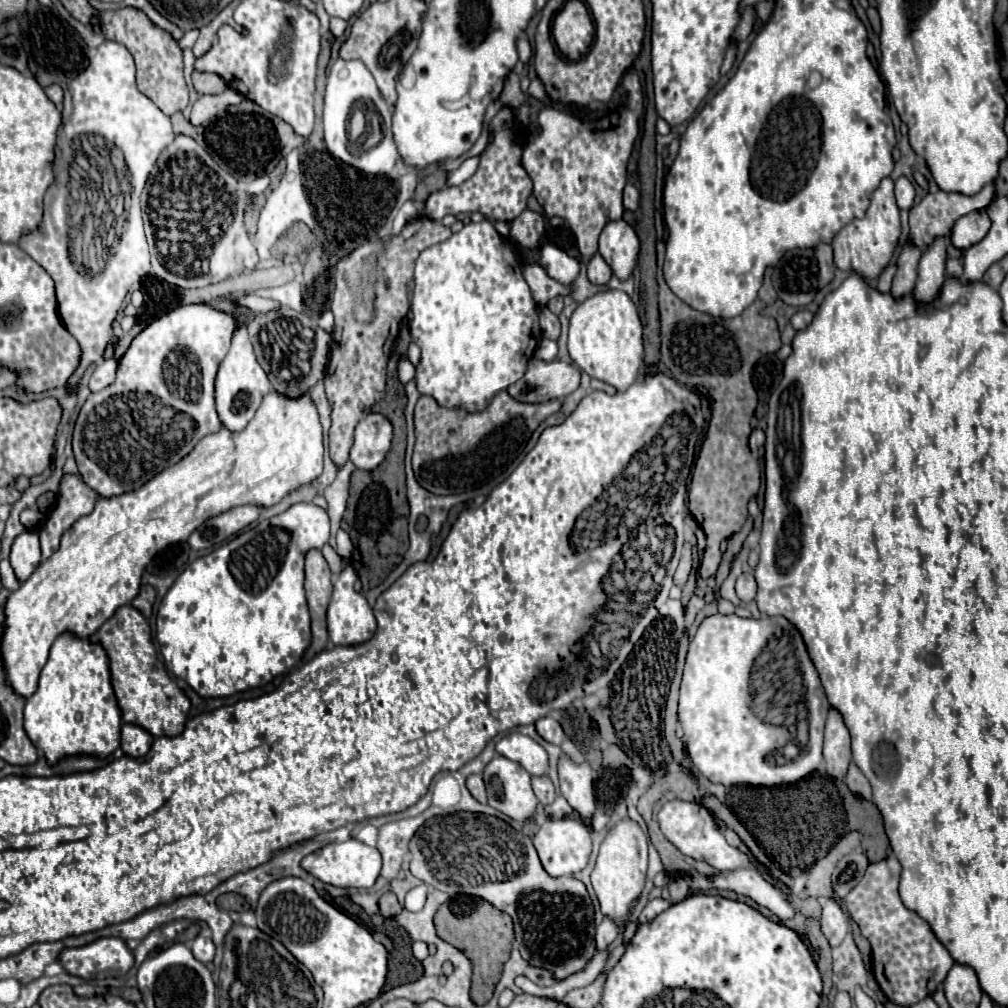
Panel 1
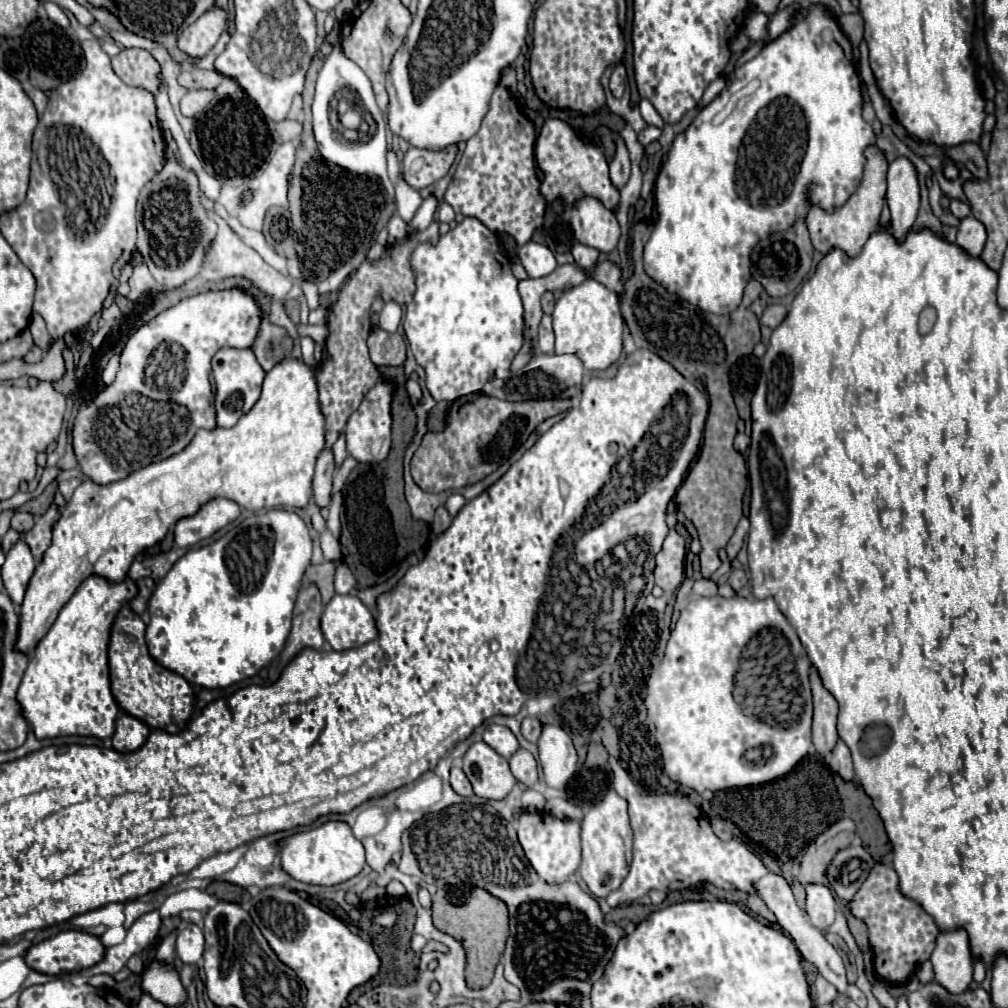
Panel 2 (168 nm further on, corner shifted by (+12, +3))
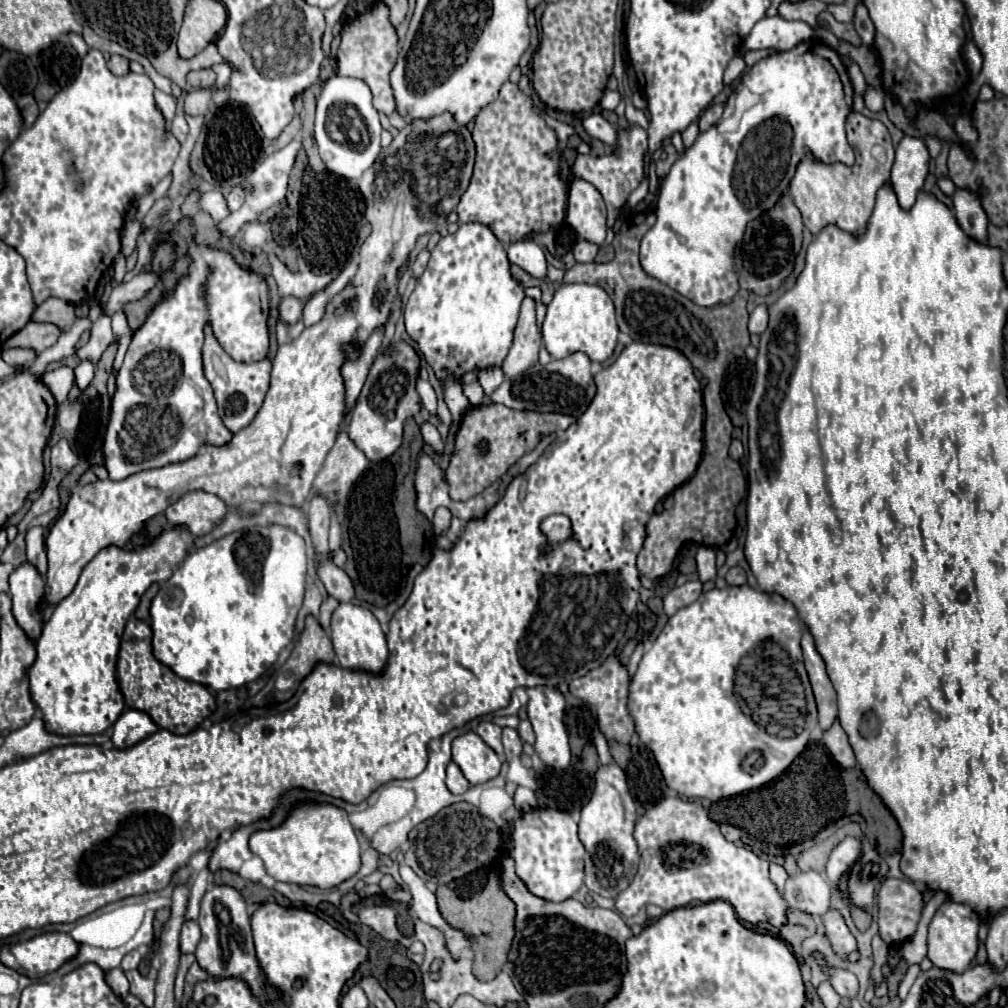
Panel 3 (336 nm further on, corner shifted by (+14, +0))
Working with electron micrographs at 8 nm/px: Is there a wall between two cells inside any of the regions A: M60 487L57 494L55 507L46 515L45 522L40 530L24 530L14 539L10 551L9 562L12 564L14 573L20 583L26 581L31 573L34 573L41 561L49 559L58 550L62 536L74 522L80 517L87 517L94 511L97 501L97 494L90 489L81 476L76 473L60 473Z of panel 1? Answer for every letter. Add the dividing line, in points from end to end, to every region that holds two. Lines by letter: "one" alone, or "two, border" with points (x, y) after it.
A: two, border (38, 531), (40, 558), (42, 560)

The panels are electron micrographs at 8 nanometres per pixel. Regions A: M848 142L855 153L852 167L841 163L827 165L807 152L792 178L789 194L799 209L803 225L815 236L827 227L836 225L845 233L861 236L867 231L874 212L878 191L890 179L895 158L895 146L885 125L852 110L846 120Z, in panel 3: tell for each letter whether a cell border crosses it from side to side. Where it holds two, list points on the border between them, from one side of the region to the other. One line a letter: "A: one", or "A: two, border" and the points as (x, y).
A: one

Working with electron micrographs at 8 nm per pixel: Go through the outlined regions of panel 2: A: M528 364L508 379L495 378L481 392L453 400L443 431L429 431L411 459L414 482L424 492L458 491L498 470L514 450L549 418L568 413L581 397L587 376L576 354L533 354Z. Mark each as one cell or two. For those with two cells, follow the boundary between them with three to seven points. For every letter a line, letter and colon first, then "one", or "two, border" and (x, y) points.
A: two, border (481, 391), (510, 401), (553, 398), (570, 398), (574, 400)

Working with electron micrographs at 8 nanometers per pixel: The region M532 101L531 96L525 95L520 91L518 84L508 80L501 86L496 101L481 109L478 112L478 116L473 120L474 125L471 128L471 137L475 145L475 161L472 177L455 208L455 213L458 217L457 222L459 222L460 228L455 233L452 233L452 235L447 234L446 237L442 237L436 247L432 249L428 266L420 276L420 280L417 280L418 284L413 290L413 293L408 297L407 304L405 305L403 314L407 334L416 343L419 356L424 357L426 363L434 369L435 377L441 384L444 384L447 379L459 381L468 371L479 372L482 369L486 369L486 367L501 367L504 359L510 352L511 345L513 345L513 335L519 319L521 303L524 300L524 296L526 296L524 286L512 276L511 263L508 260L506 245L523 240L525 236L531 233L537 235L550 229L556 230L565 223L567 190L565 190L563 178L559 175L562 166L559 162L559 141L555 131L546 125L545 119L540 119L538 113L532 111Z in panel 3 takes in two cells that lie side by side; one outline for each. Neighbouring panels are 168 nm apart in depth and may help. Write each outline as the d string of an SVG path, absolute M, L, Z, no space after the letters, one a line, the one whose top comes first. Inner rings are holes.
M508 80L505 81L501 86L496 101L478 112L478 116L476 116L473 120L474 125L472 125L471 128L471 137L475 145L475 161L472 177L470 178L467 189L464 191L464 193L462 193L459 202L457 202L457 207L455 208L455 213L458 217L457 222L459 222L459 224L476 222L482 225L486 225L486 227L492 230L494 236L505 245L523 240L525 239L525 236L531 233L537 235L550 229L556 230L563 223L565 223L564 217L565 206L567 204L567 190L565 190L565 183L563 182L563 178L561 178L559 175L559 171L561 170L562 166L562 164L559 162L559 141L555 131L546 125L547 123L544 121L545 119L540 119L540 117L538 117L538 113L534 113L534 111L532 111L532 101L533 100L531 99L531 96L528 96L527 94L525 95L522 93L522 91L520 91L518 84Z
M476 222L460 224L459 227L452 235L442 237L432 249L428 266L417 280L403 313L407 334L416 343L419 356L434 369L441 384L447 379L459 381L468 371L501 367L513 345L521 303L526 296L524 286L512 276L506 245L494 236L492 230Z

